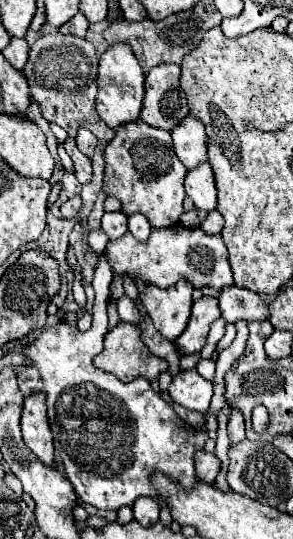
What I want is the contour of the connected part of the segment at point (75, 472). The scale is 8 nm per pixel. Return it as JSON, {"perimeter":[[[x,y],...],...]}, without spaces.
{"perimeter":[[[105,257],[99,259],[99,265],[95,269],[93,277],[93,289],[97,293],[93,303],[93,325],[89,331],[81,333],[71,323],[57,323],[49,329],[45,329],[35,341],[27,343],[23,347],[23,353],[29,363],[23,365],[23,369],[17,373],[19,389],[23,397],[29,397],[33,393],[45,391],[45,403],[47,403],[47,417],[49,427],[53,433],[53,445],[63,461],[65,477],[73,483],[75,493],[89,505],[97,509],[113,509],[117,511],[123,505],[133,505],[139,497],[157,497],[157,491],[153,483],[149,481],[149,475],[157,469],[167,473],[171,479],[179,481],[185,489],[193,487],[195,483],[195,467],[193,467],[193,453],[203,449],[203,443],[207,441],[207,433],[187,425],[177,417],[177,413],[163,401],[161,393],[153,391],[149,381],[139,377],[129,383],[119,381],[111,373],[103,373],[93,365],[93,357],[103,351],[103,337],[109,329],[109,317],[107,317],[107,295],[111,285],[111,267]]]}

